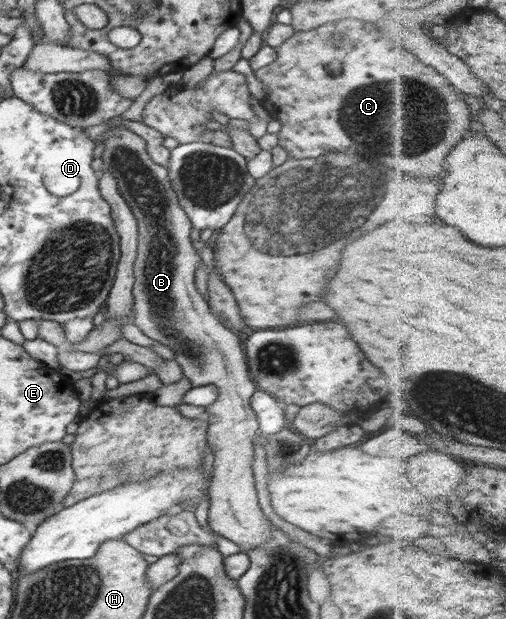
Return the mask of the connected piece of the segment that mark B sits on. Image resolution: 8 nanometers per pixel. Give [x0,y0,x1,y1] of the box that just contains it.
[101,125,274,553]

